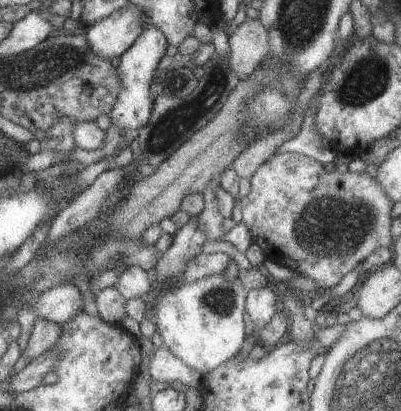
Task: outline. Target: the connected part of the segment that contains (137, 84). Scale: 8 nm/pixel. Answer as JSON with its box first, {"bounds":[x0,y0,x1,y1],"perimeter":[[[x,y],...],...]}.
{"bounds":[108,23,168,130],"perimeter":[[[147,23],[140,31],[140,35],[136,37],[136,41],[126,49],[124,55],[120,55],[118,66],[115,69],[118,81],[120,81],[120,91],[114,99],[114,105],[108,115],[110,123],[114,127],[121,130],[139,130],[148,123],[152,105],[155,104],[155,91],[151,89],[150,85],[154,82],[156,65],[162,59],[166,47],[168,47],[168,43],[162,32],[155,25]]]}

